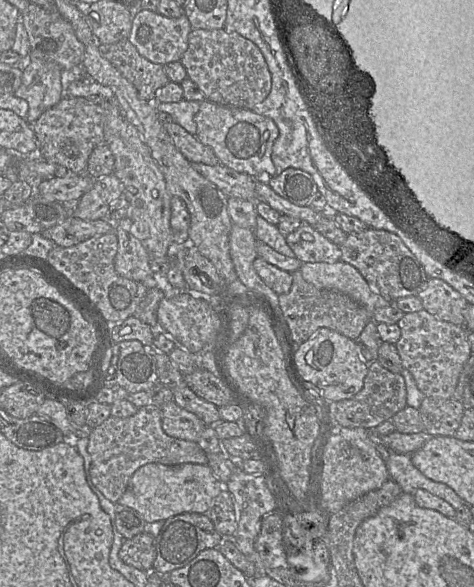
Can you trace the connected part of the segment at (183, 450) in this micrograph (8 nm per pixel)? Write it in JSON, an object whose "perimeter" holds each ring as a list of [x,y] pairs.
{"perimeter":[[[149,404],[126,418],[110,416],[99,426],[86,430],[92,482],[112,503],[118,502],[135,471],[148,463],[181,465],[208,462],[207,454],[197,442],[174,438],[164,432],[161,406]]]}

